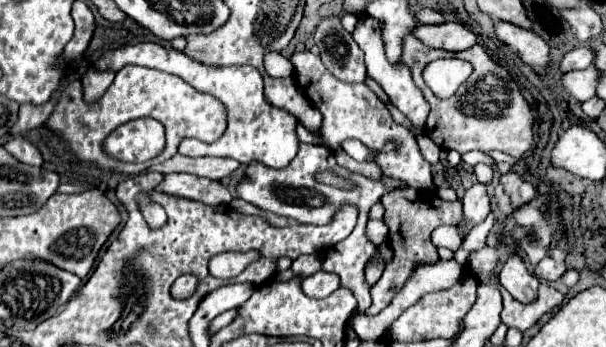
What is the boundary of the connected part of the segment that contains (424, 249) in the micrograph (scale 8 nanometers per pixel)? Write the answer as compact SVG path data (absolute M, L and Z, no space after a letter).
M413 188L407 190L395 190L389 192L381 198L383 206L385 206L385 224L389 226L389 242L395 250L395 258L385 266L383 276L379 278L379 282L371 288L371 298L373 304L369 306L371 310L365 314L379 314L397 294L397 290L401 290L401 286L405 284L405 280L409 278L409 274L413 272L413 268L419 262L437 262L437 248L431 244L431 232L441 226L441 224L459 224L463 214L461 214L461 201L449 202L441 200L435 192L415 192Z

